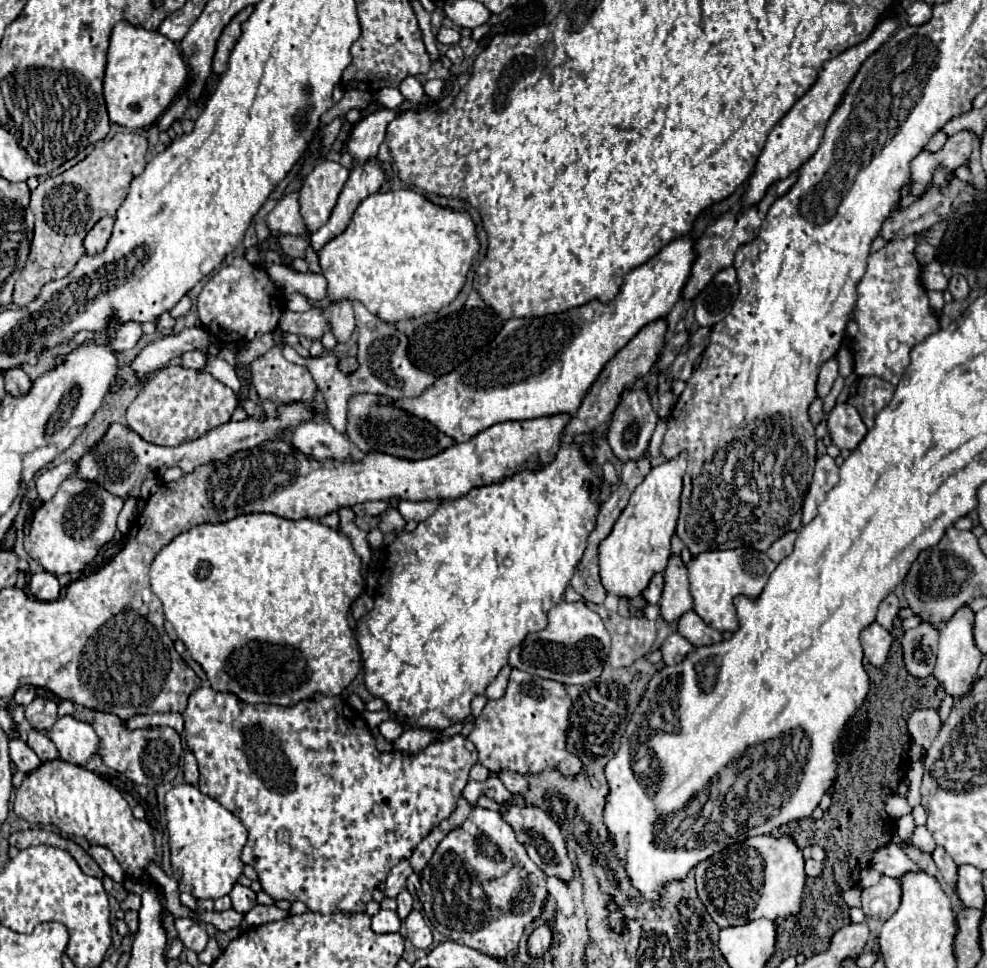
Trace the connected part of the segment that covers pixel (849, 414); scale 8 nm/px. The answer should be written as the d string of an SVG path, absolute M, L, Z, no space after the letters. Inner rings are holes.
M848 402L836 404L832 408L828 418L828 430L830 430L832 442L838 448L848 448L848 450L856 450L868 432L858 410Z

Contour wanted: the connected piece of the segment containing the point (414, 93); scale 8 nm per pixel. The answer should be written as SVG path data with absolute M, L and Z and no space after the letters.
M408 76L402 80L400 84L400 92L406 96L408 102L412 104L420 104L422 98L424 98L424 90L422 90L422 84L414 78L414 76Z

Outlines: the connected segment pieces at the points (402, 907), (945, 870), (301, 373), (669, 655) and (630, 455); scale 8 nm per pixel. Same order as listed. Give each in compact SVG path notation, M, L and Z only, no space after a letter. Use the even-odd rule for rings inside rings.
M404 888L398 896L396 896L396 902L398 902L398 908L396 908L396 914L404 920L408 916L408 912L412 910L412 896L410 892Z
M936 848L936 850L932 852L932 858L934 858L934 862L936 862L938 870L942 872L944 880L948 882L948 886L956 890L956 880L958 880L958 866L954 864L954 860L948 856L948 852L944 852L944 848Z
M274 346L262 358L252 362L252 384L258 390L260 398L280 402L280 404L288 404L288 402L296 402L296 400L310 402L314 392L316 392L316 384L314 384L312 376L310 376L310 372L308 372L308 368L288 362L282 356L282 350L278 346Z
M678 632L670 634L670 636L664 640L664 644L660 646L662 656L664 656L664 664L676 664L676 662L680 662L692 648L694 648L694 646L692 646L684 636L680 636Z
M624 390L620 394L620 402L612 414L610 426L608 426L608 444L614 450L614 454L624 462L624 460L638 460L640 456L644 456L644 452L648 450L648 442L654 434L654 428L658 424L658 416L650 404L648 392L646 390Z

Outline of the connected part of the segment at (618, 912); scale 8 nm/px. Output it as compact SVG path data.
M610 898L606 906L608 906L608 916L606 916L606 920L608 920L610 928L612 928L616 934L624 934L624 932L628 930L628 926L626 926L626 918L624 918L624 914L622 914L622 908L614 902L614 898Z

